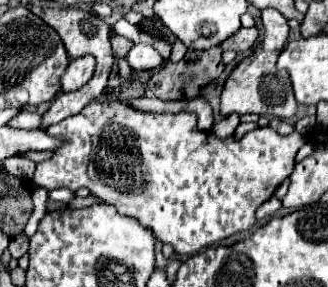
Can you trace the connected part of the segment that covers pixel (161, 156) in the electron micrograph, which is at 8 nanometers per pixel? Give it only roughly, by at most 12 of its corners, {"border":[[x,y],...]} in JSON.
{"border":[[93,101],[45,129],[87,187],[181,257],[251,229],[305,143]]}

